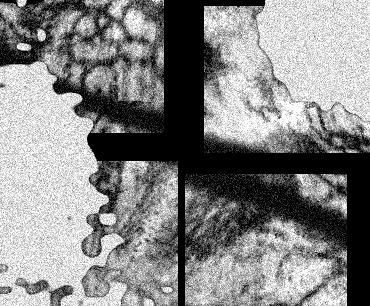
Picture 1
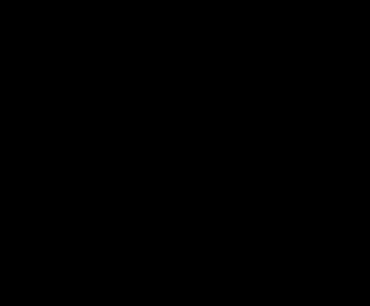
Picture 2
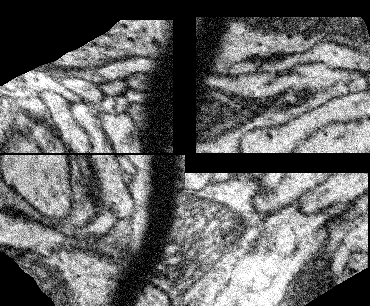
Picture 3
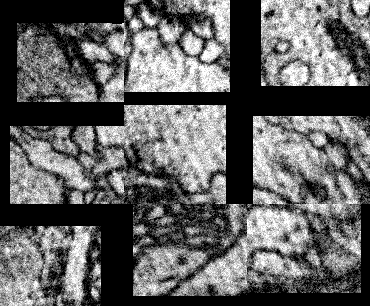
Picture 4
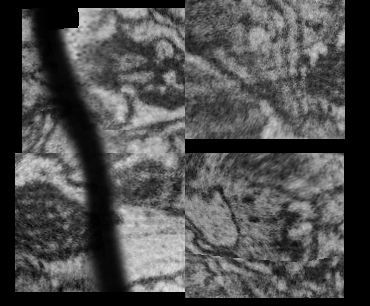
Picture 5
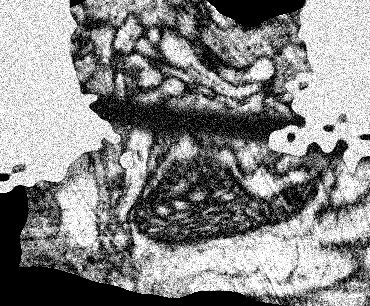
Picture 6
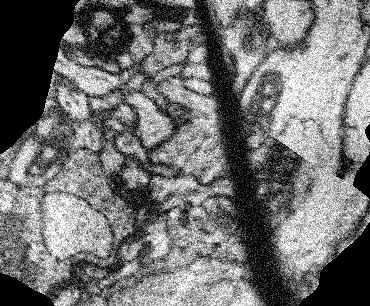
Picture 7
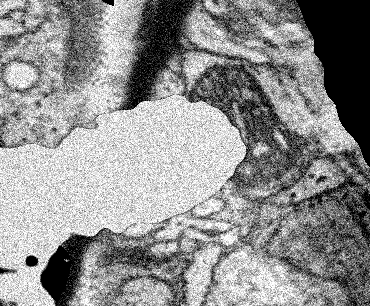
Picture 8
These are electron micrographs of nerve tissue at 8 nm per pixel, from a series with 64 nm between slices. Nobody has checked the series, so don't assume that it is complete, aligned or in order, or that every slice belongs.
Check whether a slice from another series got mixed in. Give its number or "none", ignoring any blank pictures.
none

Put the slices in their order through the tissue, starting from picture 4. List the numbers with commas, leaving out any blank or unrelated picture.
4, 8, 3, 1, 6, 7, 5

